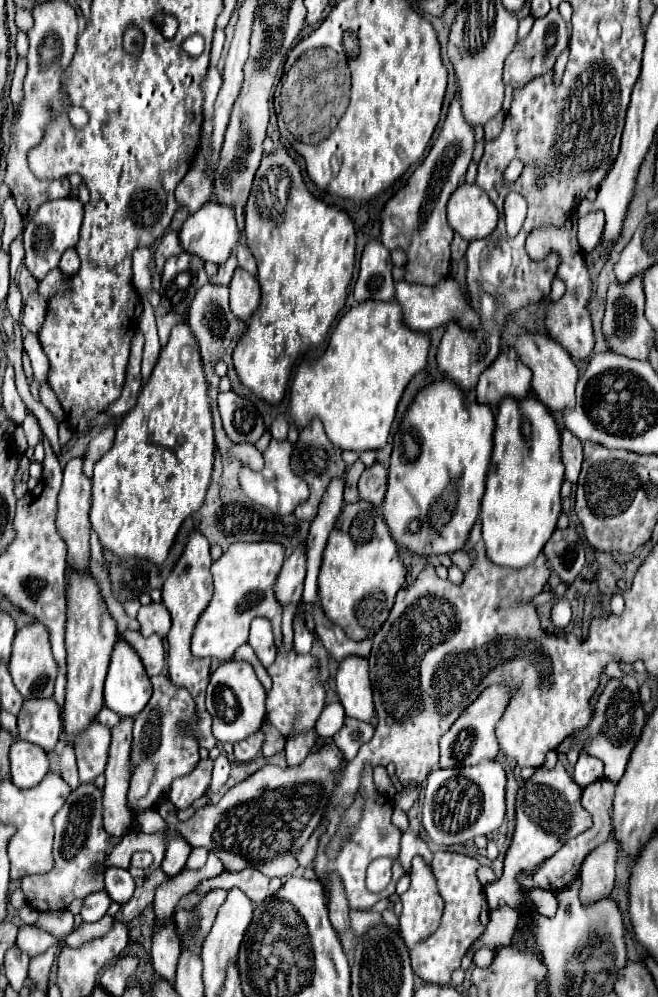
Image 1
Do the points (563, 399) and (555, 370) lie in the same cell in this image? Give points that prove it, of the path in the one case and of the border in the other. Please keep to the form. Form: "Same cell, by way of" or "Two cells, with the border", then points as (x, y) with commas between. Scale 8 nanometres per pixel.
Same cell, by way of (556, 385)

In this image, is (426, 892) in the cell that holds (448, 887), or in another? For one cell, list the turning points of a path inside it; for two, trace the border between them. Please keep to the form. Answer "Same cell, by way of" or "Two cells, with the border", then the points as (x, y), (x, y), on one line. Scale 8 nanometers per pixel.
Two cells, with the border (414, 946), (436, 931), (443, 914), (444, 901), (439, 893), (437, 878), (433, 875), (431, 867)

